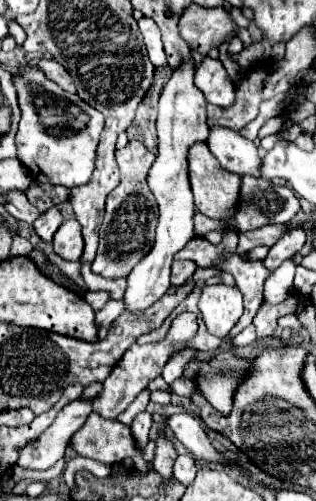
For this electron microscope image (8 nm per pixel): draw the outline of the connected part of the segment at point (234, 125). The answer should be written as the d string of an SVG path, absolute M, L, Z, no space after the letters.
M265 66L253 68L247 74L243 74L239 86L237 86L237 98L235 104L227 110L221 110L213 104L207 106L207 126L225 126L235 132L243 128L243 124L249 124L259 114L261 104L261 90L263 90L263 78L267 70Z

